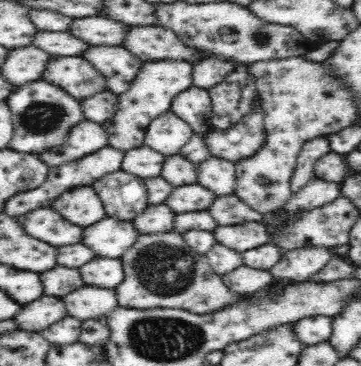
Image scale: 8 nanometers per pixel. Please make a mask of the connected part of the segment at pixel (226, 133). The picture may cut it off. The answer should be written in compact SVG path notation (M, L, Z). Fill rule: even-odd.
M258 94L252 103L252 110L230 128L212 128L198 133L205 141L211 157L235 163L250 158L265 144L264 111Z

